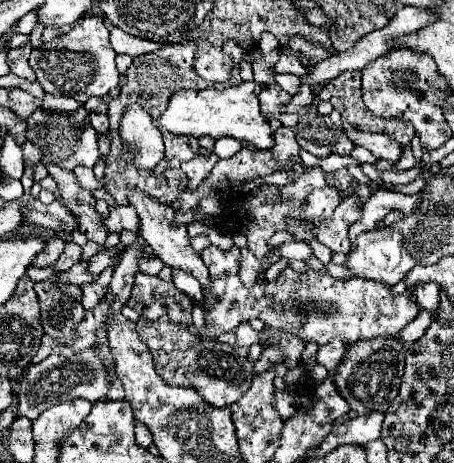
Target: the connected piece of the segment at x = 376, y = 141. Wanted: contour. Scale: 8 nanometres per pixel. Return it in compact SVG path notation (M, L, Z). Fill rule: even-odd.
M343 120L343 124L345 124L345 132L347 132L347 136L351 138L351 142L353 142L355 146L363 146L363 148L371 150L371 154L373 154L373 156L383 158L383 160L389 160L389 162L397 162L397 160L399 160L399 156L401 156L401 146L399 146L399 144L397 144L391 136L387 136L387 134L371 134L371 132L361 132L361 130L353 128L351 124L347 124L345 120Z

